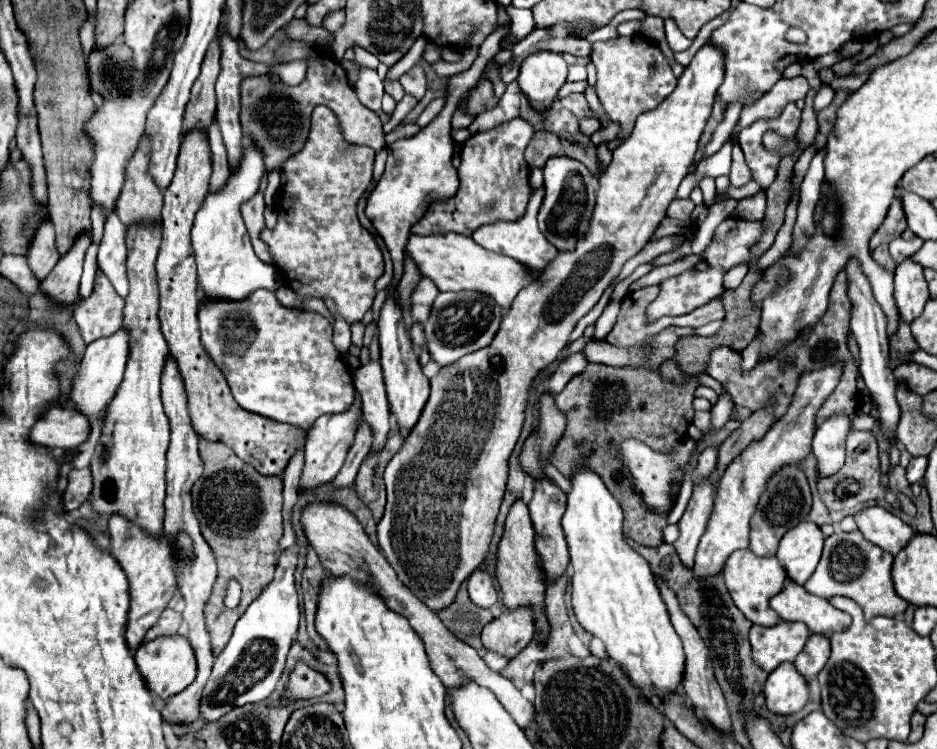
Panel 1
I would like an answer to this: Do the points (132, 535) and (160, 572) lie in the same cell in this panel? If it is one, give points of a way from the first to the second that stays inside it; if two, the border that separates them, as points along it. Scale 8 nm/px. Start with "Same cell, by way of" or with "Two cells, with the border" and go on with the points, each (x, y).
Same cell, by way of (163, 570)

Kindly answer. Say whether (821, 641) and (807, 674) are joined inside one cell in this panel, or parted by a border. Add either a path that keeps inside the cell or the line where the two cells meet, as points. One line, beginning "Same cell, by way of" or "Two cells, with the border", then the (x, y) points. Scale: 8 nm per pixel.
Same cell, by way of (819, 659)

